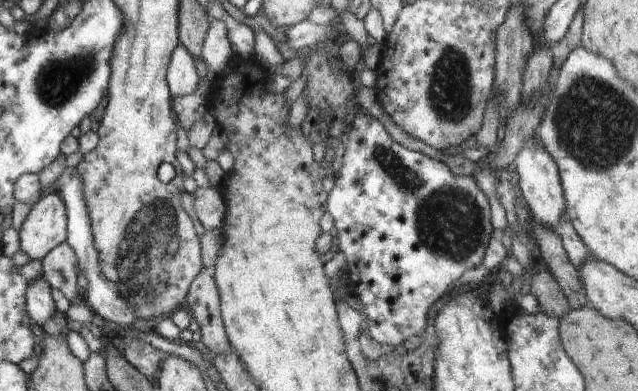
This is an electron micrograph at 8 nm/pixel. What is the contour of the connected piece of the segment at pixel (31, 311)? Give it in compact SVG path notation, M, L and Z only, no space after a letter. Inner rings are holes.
M35 279L31 281L31 286L27 290L27 309L28 316L32 316L32 324L43 326L50 322L50 318L56 312L54 300L50 296L50 285L42 280Z

